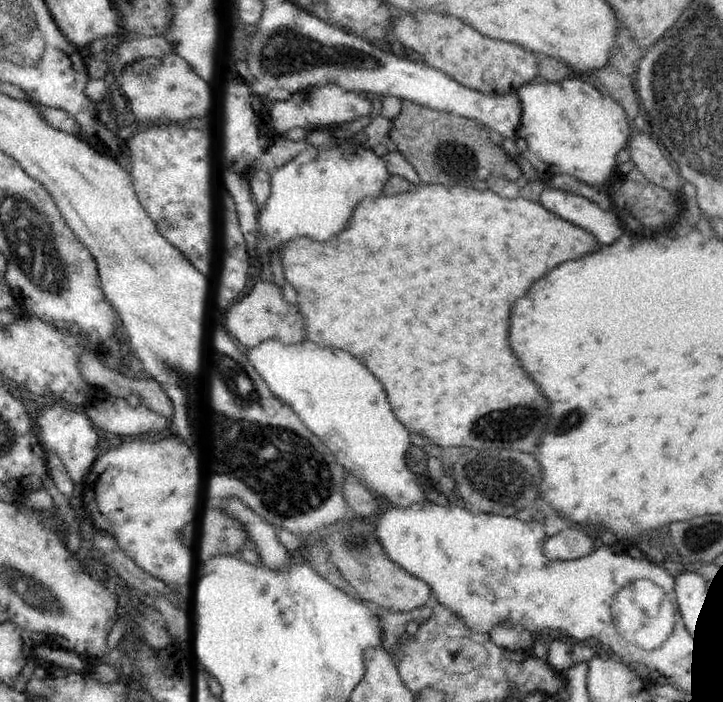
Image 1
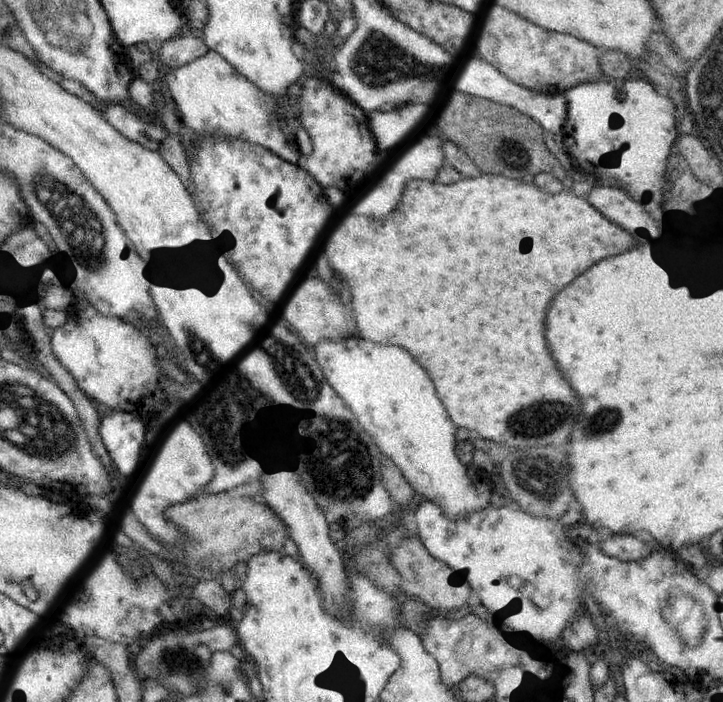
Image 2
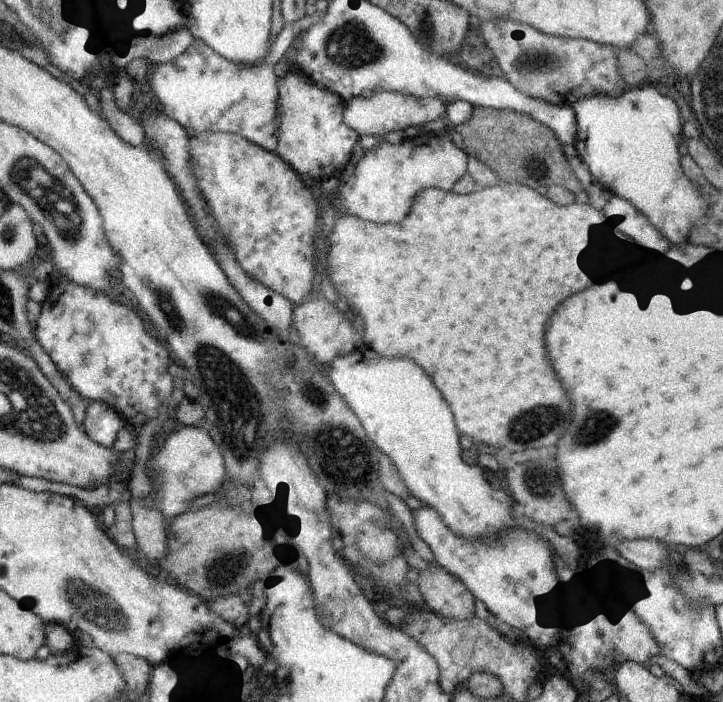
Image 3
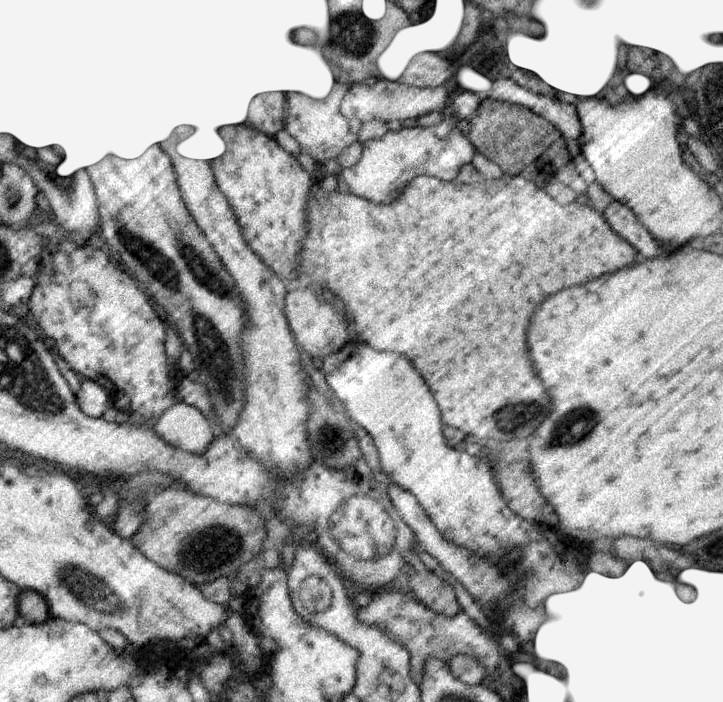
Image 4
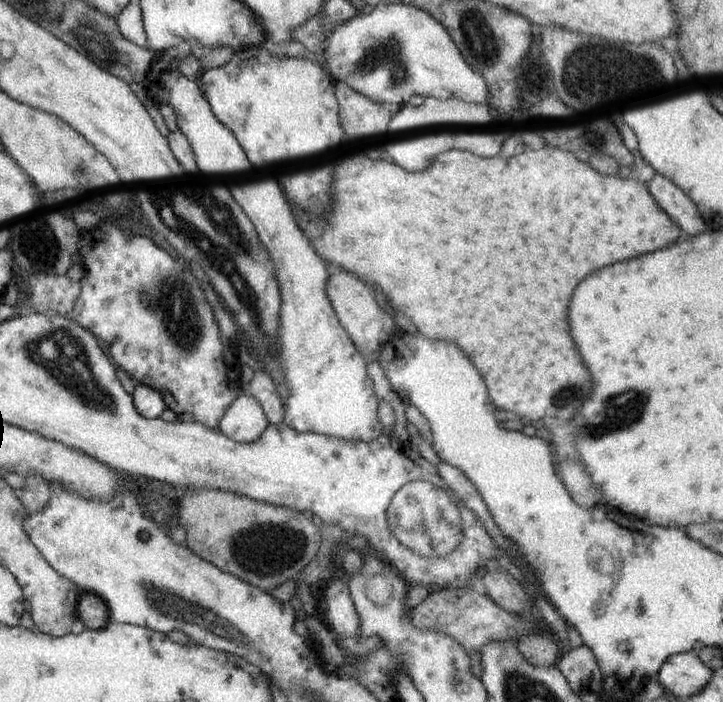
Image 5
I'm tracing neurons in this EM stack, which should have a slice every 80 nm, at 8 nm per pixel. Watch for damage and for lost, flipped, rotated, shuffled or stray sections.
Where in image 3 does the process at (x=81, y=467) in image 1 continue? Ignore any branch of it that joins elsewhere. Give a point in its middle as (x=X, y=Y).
(x=102, y=422)

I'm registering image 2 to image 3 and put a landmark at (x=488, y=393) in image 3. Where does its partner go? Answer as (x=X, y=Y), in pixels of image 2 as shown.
(x=479, y=387)

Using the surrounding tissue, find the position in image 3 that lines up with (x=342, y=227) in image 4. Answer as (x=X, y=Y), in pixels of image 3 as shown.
(x=343, y=241)

